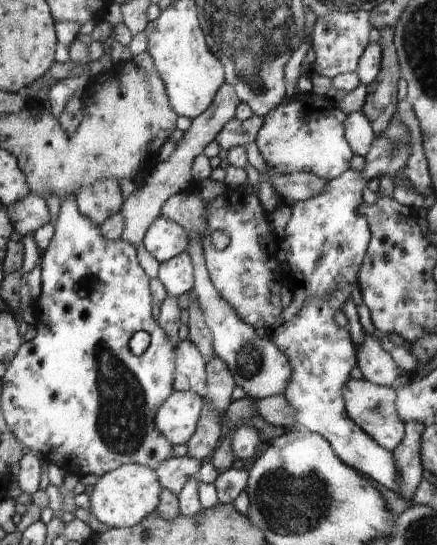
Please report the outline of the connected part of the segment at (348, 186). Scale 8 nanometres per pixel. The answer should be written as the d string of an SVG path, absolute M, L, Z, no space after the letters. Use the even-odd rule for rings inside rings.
M395 112L386 129L375 137L371 149L365 156L366 166L362 172L348 168L342 175L328 182L327 189L323 194L292 203L291 218L285 227L284 239L288 242L291 251L286 258L287 267L298 281L294 285L294 289L298 287L298 290L294 293L292 303L288 305L287 309L284 309L283 315L278 317L277 321L268 329L270 340L283 351L292 365L293 376L283 395L295 411L298 426L325 437L330 442L331 448L345 463L394 492L401 491L403 479L400 469L396 467L393 452L366 435L346 413L343 387L351 379L350 371L358 365L358 357L356 356L358 347L352 342L346 327L340 327L338 321L335 322L335 314L350 301L354 282L362 268L367 249L370 247L370 223L358 211L362 206L362 189L372 179L380 179L385 175L394 181L394 186L408 187L408 178L403 176L403 172L409 163L408 159L412 157L412 153L413 137L409 126Z

